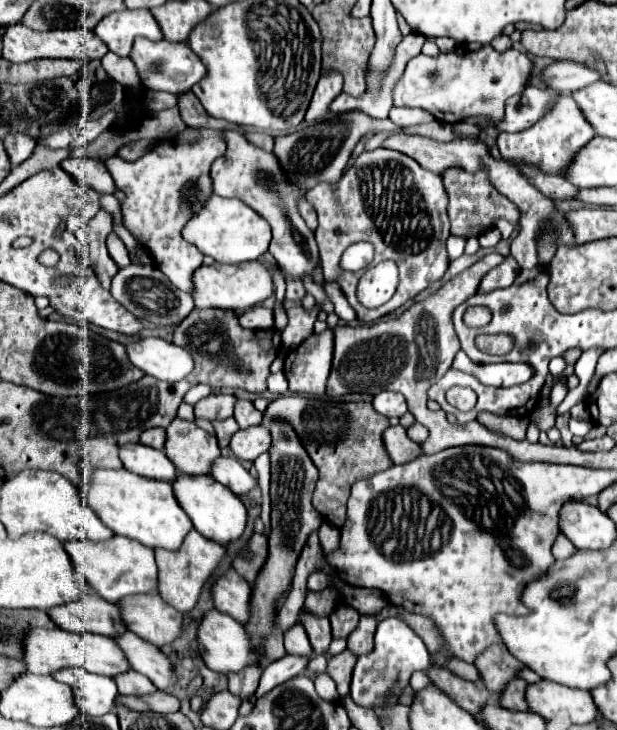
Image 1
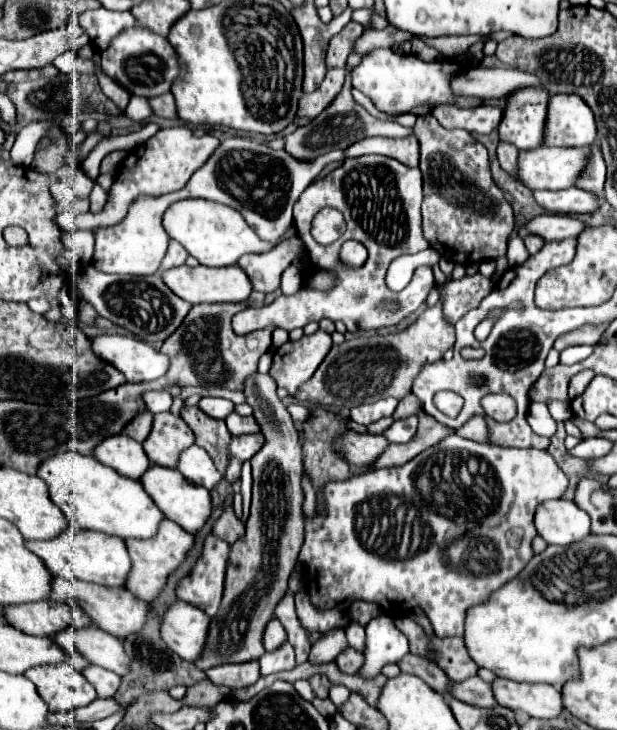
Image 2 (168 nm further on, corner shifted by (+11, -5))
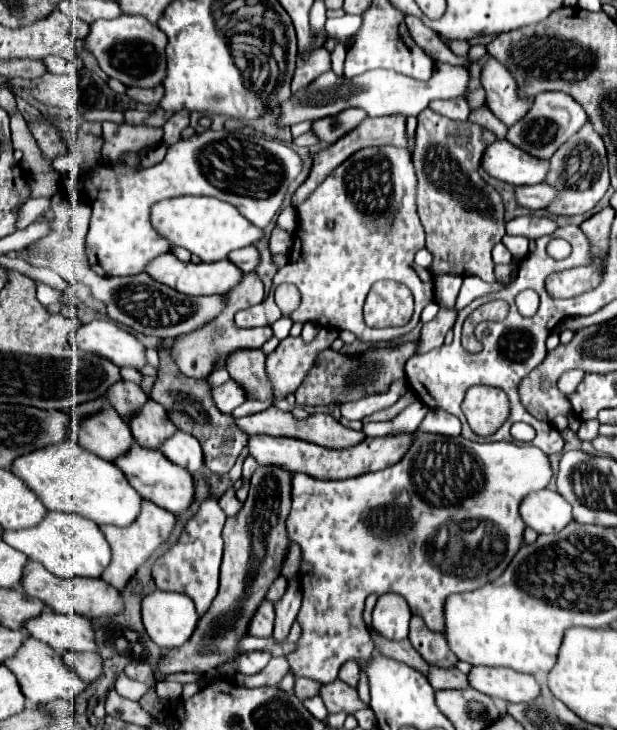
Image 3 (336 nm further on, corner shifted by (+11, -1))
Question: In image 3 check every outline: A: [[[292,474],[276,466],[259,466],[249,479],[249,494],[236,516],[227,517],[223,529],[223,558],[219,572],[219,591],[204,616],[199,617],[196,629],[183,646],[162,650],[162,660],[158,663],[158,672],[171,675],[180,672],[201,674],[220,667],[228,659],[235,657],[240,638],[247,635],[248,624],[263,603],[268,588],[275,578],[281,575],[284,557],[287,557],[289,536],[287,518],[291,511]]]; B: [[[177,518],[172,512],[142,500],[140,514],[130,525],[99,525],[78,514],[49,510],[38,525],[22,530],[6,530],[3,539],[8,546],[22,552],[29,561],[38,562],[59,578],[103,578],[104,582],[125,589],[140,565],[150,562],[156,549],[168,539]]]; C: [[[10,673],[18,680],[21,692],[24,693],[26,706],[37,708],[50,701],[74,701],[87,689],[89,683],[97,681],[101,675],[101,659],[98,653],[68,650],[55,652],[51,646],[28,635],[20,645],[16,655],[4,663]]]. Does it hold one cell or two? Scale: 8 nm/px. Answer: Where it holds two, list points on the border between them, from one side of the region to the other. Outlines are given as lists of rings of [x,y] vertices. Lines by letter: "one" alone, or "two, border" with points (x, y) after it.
A: one
B: two, border (99, 525), (100, 533), (107, 541), (111, 550), (111, 559), (99, 576)
C: two, border (61, 653), (62, 660), (81, 679), (88, 683)

